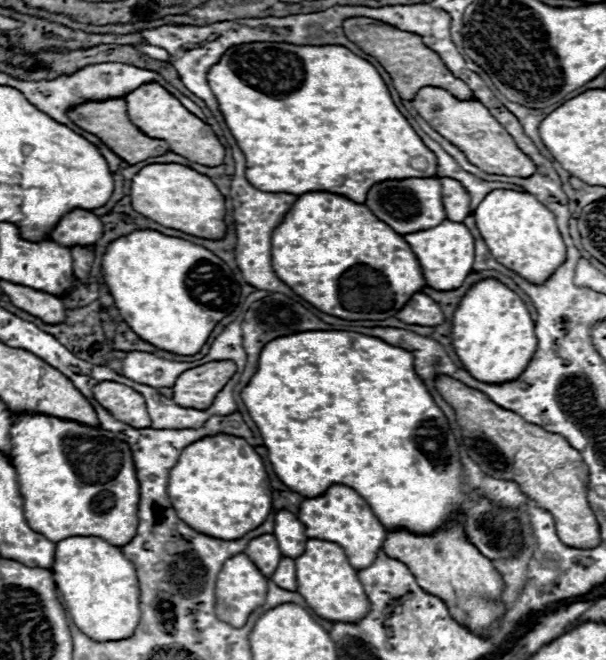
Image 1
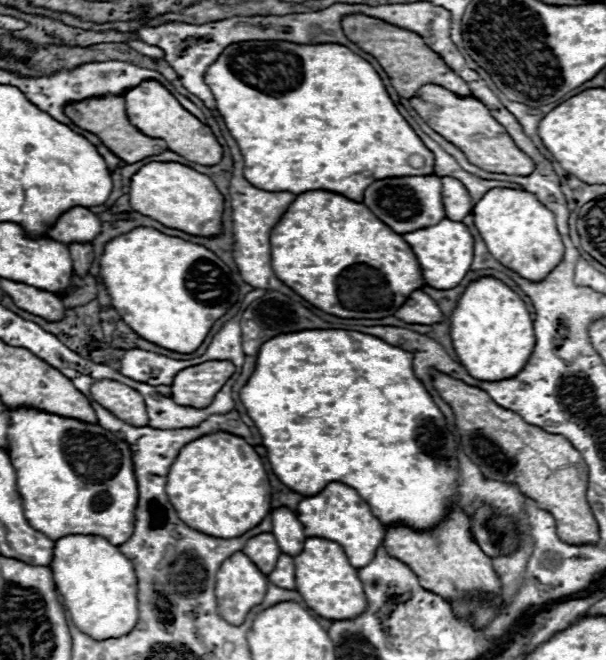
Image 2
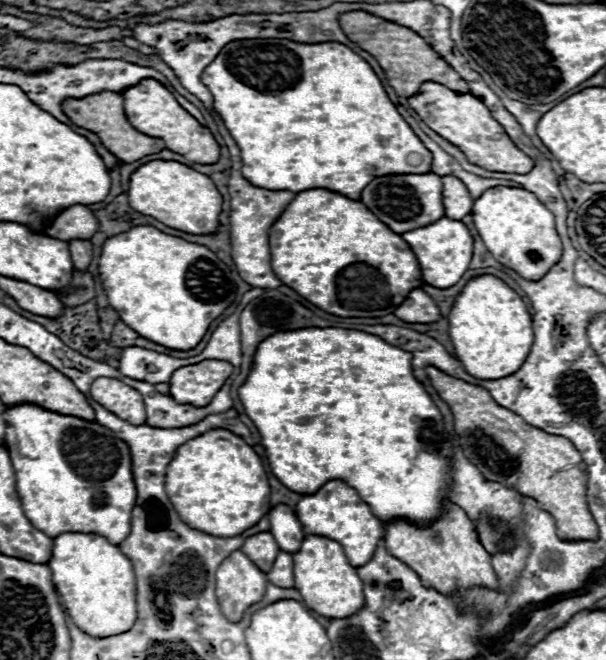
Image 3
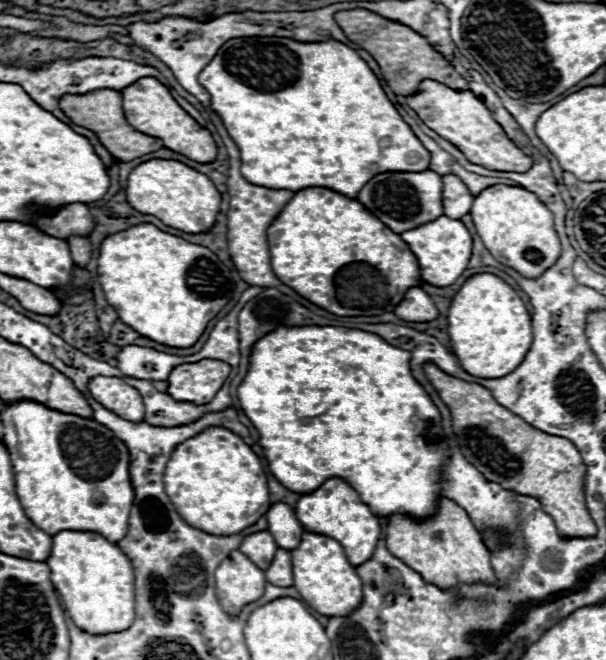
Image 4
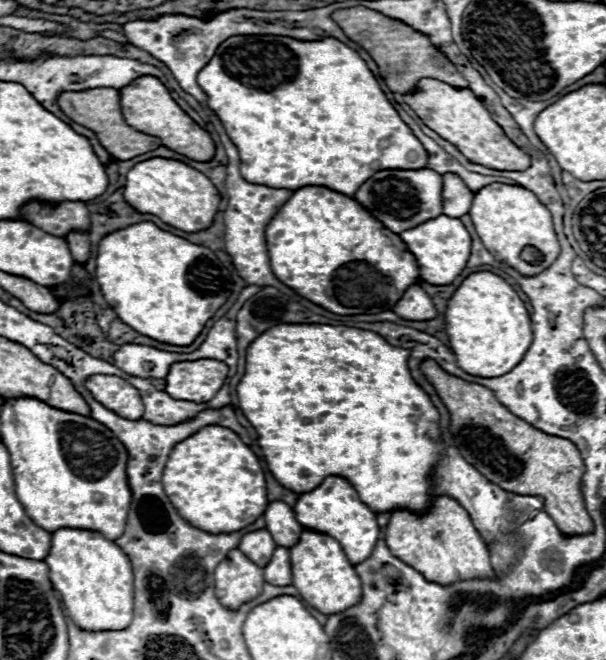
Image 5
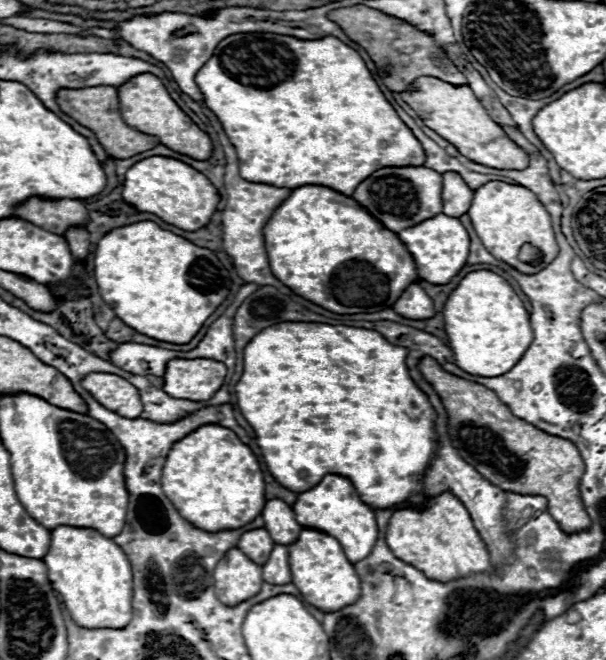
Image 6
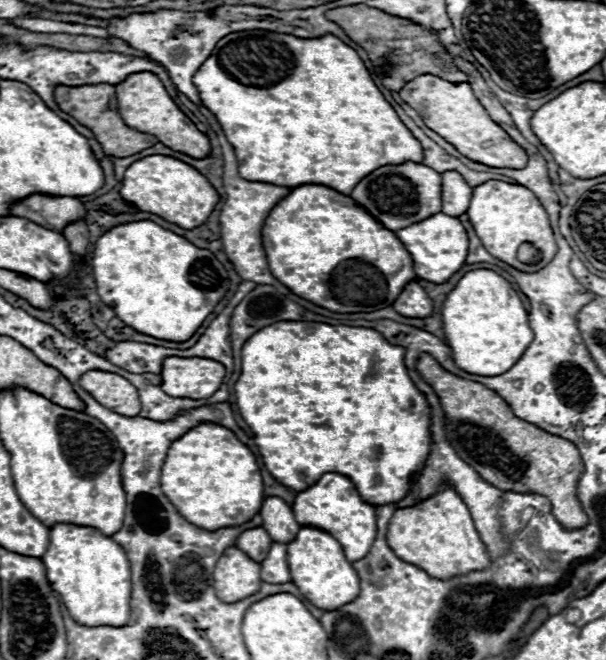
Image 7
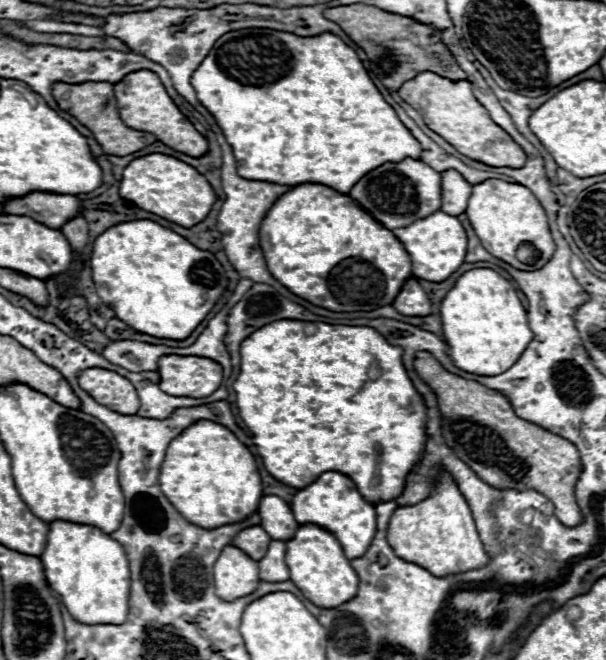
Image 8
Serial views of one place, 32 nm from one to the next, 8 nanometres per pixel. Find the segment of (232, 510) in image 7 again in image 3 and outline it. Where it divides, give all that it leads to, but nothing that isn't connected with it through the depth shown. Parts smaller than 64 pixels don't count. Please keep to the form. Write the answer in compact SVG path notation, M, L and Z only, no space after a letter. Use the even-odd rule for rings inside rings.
M210 430L178 448L166 470L166 494L182 522L224 538L242 534L270 512L270 484L260 456L226 430Z

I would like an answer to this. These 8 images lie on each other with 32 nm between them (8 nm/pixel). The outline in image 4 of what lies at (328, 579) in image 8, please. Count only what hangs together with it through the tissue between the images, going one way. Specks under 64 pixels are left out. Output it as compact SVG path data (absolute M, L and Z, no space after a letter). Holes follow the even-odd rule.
M304 532L300 546L292 550L292 572L302 600L324 616L346 616L362 604L362 582L356 568L348 562L342 546L328 536Z

